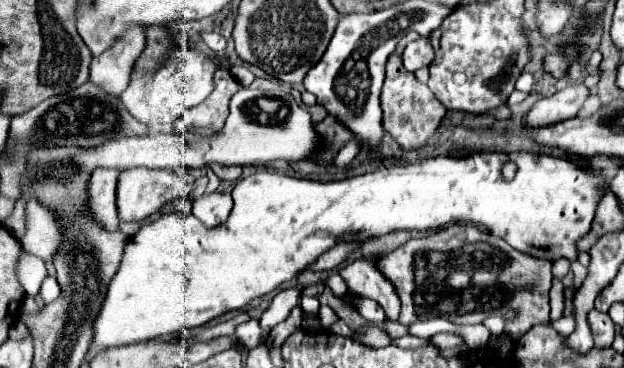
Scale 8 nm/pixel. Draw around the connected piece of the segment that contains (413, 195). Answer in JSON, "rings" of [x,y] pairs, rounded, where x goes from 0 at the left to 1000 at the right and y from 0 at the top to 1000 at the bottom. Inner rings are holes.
{"rings":[[[769,410],[740,432],[689,427],[673,443],[609,454],[599,470],[532,497],[417,465],[391,481],[375,508],[375,568],[362,606],[333,622],[311,584],[269,579],[247,606],[228,611],[228,622],[208,644],[192,731],[176,764],[170,818],[157,872],[151,878],[151,932],[189,943],[327,883],[349,856],[388,840],[404,813],[471,758],[478,736],[510,698],[510,688],[519,688],[542,655],[567,644],[596,649],[628,622],[686,633],[718,606],[740,601],[742,609],[756,609],[804,644],[830,682],[878,704],[910,698],[913,709],[923,709],[923,655],[946,622],[968,503],[971,492],[962,465],[929,459],[904,427],[888,427],[869,410]],[[811,438],[824,438],[830,448],[821,492],[808,492],[801,476]]]}

